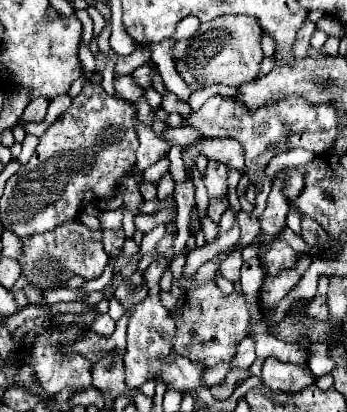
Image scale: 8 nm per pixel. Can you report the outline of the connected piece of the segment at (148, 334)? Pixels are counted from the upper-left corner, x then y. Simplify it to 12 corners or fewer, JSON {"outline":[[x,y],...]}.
{"outline":[[158,290],[128,320],[126,384],[152,378],[154,356],[168,356],[172,316]]}

